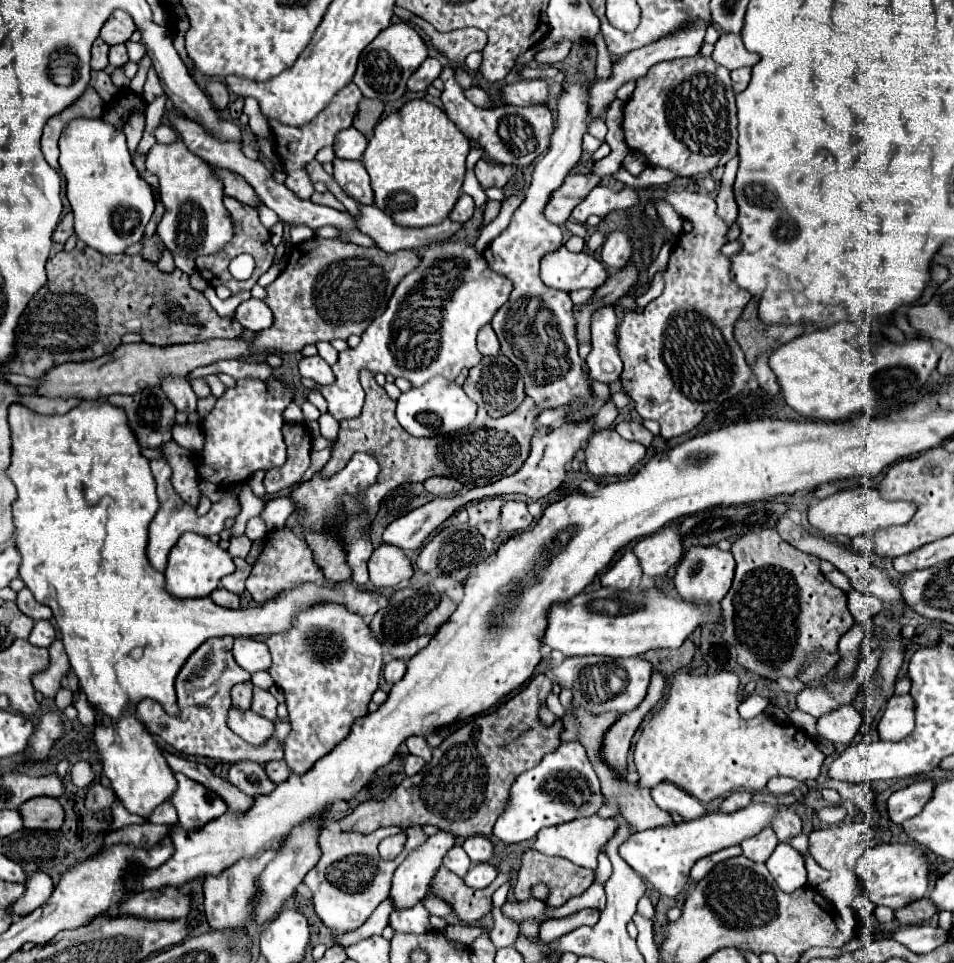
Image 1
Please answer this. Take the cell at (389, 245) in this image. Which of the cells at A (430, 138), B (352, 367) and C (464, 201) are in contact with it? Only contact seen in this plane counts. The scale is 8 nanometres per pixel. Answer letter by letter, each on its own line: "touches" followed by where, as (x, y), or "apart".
A: touches (403, 224)
B: touches (438, 242)
C: touches (455, 221)

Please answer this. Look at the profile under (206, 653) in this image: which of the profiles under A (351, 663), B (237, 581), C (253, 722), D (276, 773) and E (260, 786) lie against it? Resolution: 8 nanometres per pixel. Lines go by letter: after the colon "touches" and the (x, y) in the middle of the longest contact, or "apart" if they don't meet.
A: touches (284, 739)
B: apart
C: touches (244, 739)
D: touches (273, 760)
E: touches (248, 760)

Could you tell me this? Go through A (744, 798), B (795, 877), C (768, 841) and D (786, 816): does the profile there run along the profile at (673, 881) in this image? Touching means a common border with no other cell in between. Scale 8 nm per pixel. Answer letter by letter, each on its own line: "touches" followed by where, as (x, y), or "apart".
A: touches (735, 811)
B: apart
C: touches (754, 834)
D: touches (773, 816)

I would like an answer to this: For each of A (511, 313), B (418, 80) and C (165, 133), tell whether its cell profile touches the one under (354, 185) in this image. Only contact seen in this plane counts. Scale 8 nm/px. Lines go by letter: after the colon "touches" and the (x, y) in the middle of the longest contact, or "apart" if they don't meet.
A: apart
B: apart
C: apart

